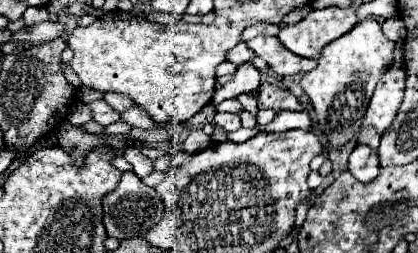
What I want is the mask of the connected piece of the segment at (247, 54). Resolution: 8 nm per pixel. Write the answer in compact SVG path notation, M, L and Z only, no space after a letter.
M239 42L231 52L229 52L229 62L233 62L233 64L243 64L243 62L249 62L251 58L253 58L255 54L253 54L253 50L245 44L245 42Z

